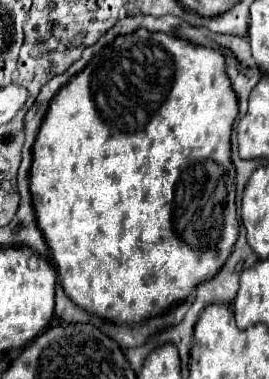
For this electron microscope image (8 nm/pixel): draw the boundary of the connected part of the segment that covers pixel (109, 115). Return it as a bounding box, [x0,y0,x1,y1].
[31,29,239,323]

